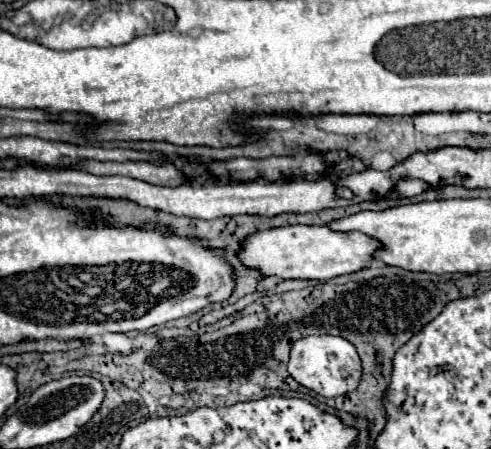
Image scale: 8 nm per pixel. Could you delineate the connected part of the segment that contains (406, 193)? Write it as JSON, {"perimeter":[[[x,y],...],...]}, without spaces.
{"perimeter":[[[406,179],[406,181],[398,181],[396,187],[388,193],[388,197],[390,199],[394,199],[394,197],[414,197],[414,195],[418,195],[418,193],[422,193],[426,189],[430,189],[430,187],[424,181],[420,181],[420,179]]]}

